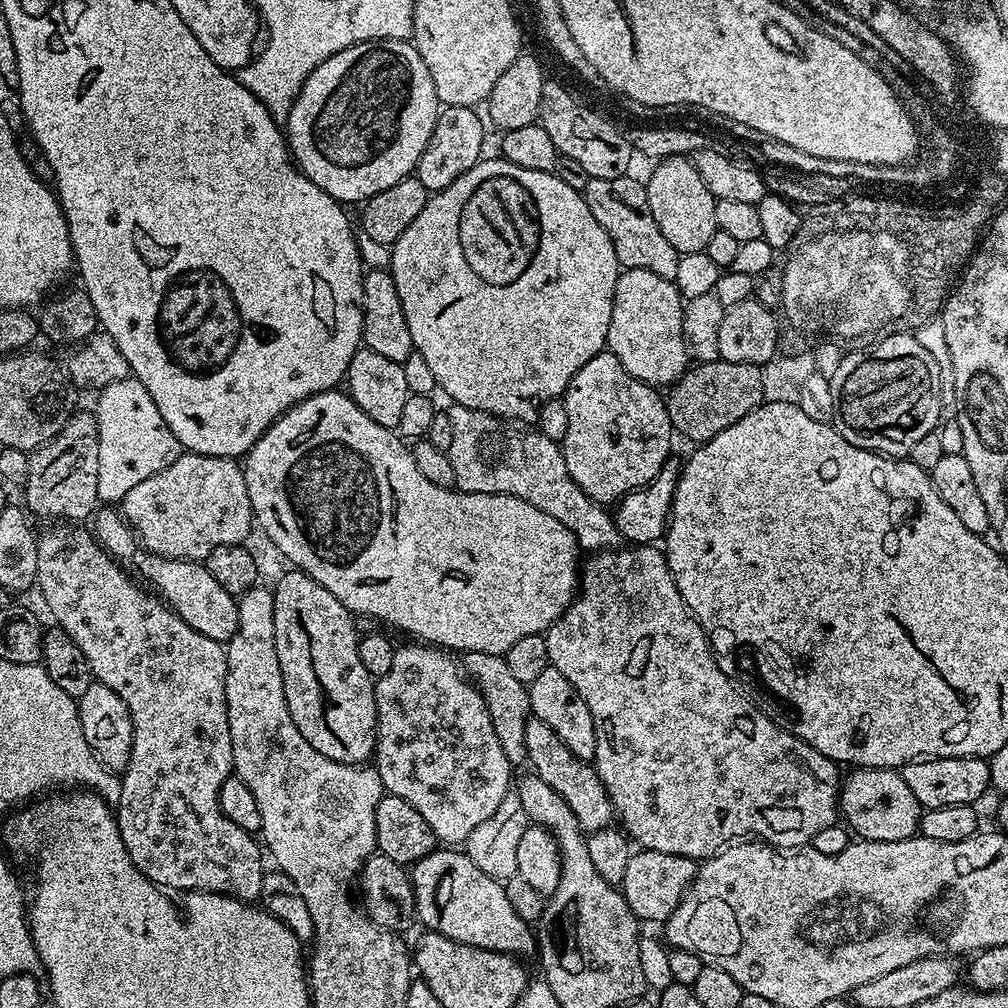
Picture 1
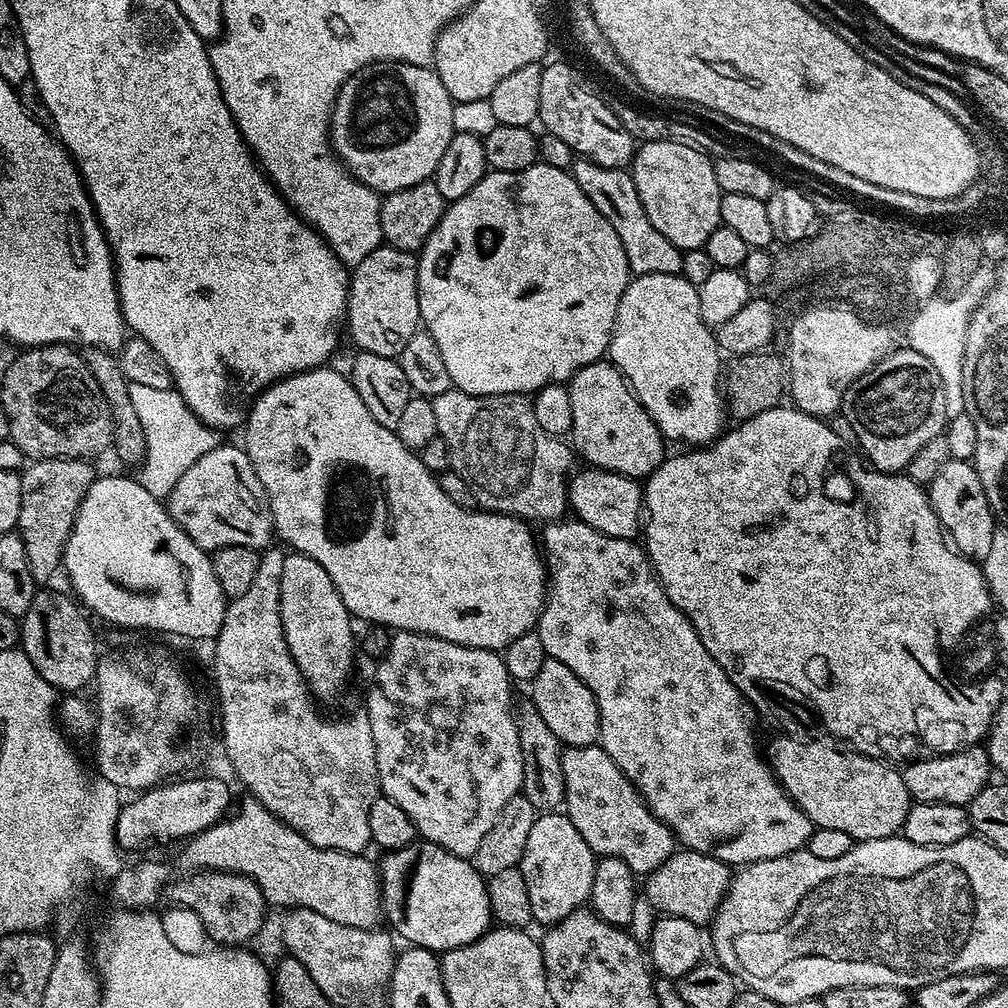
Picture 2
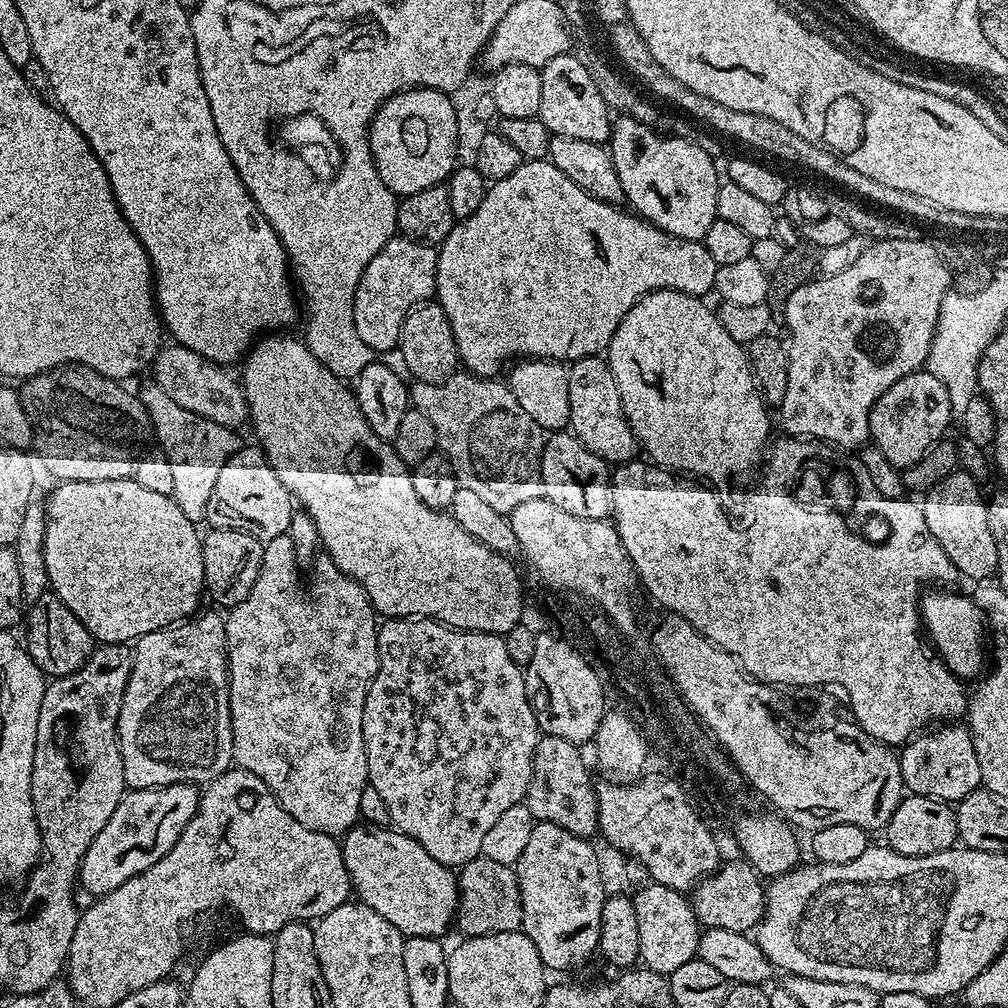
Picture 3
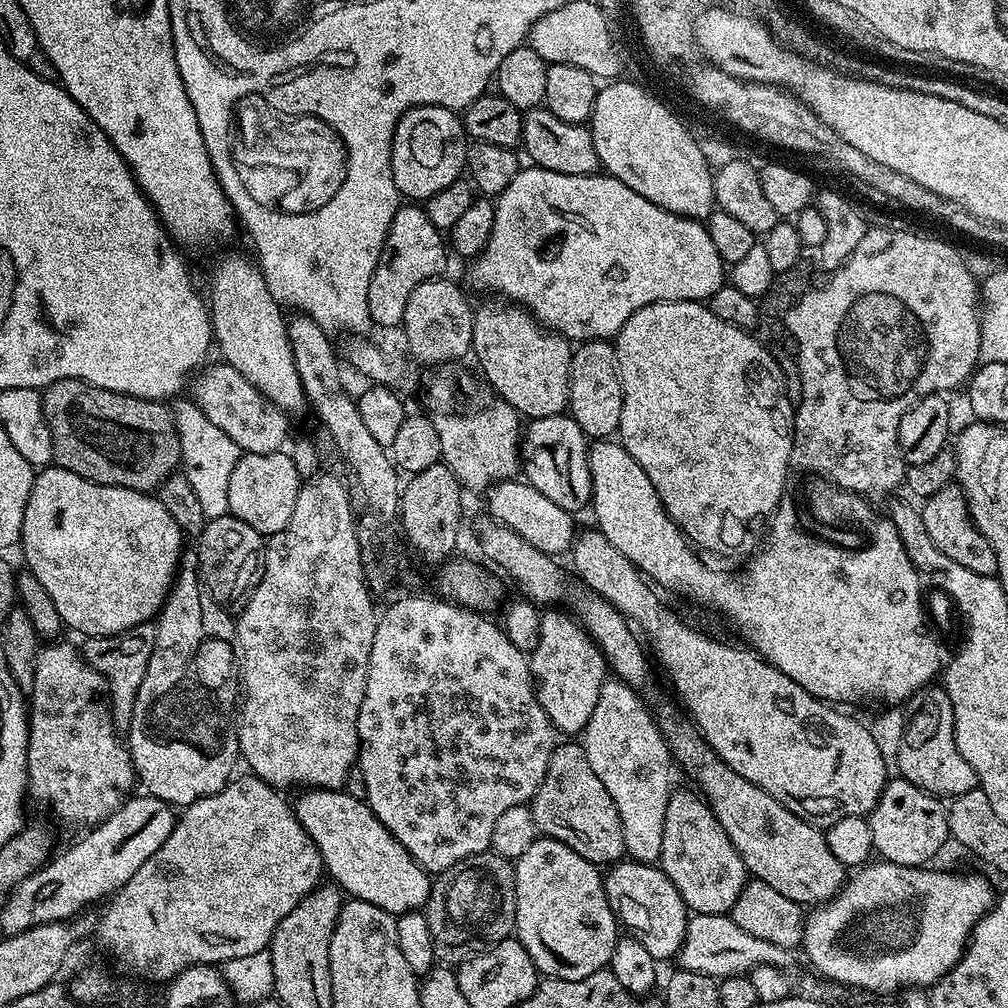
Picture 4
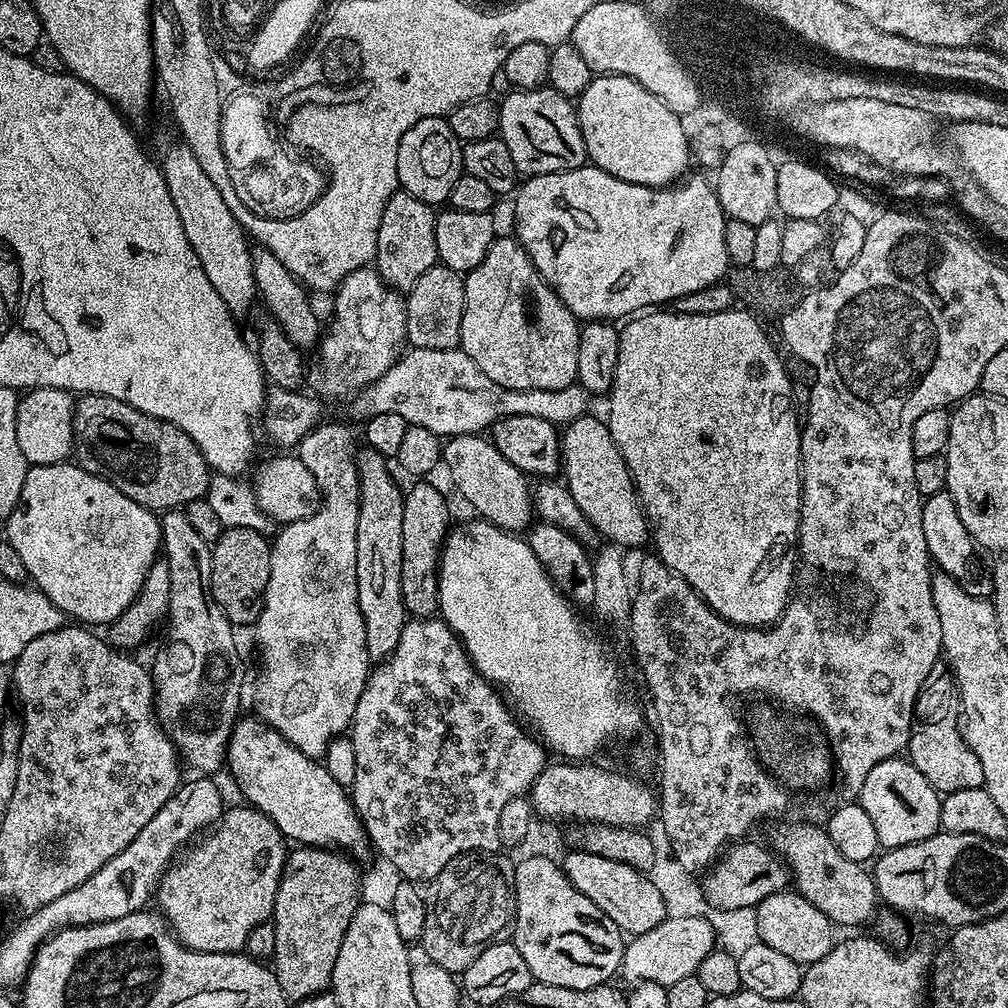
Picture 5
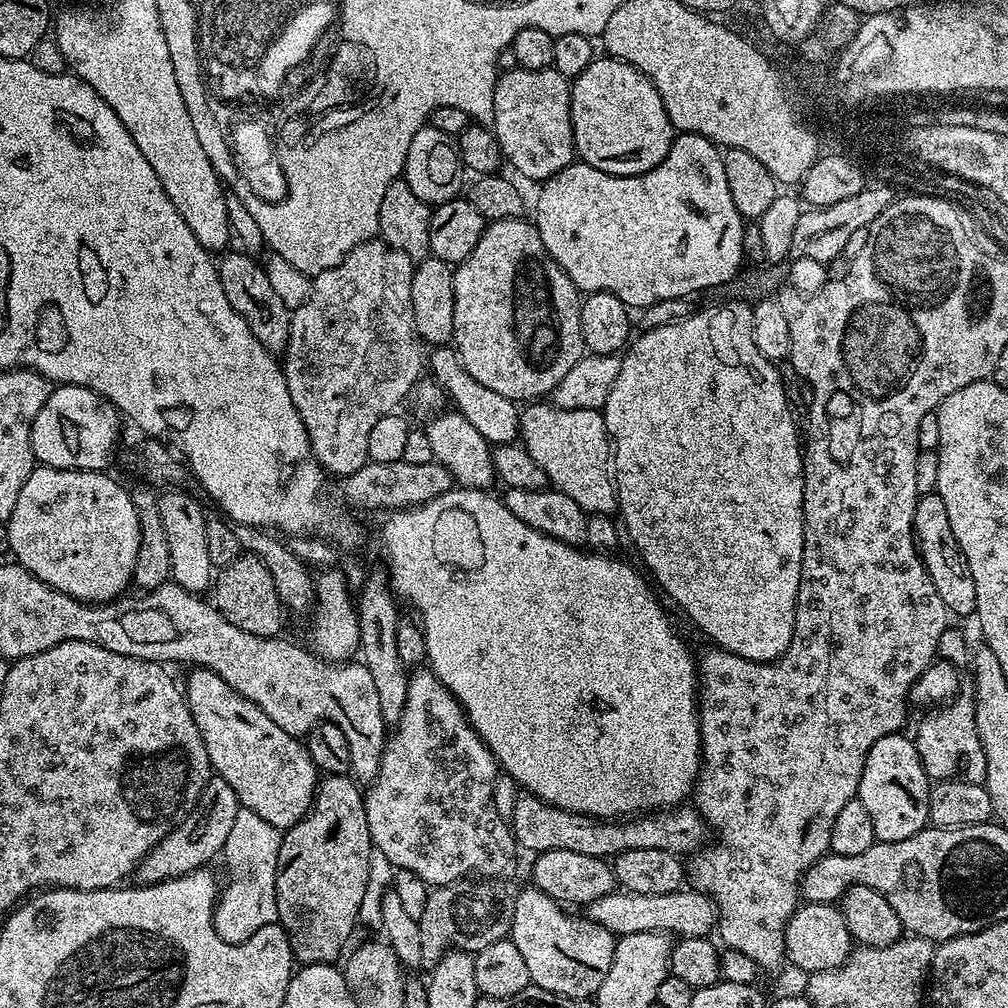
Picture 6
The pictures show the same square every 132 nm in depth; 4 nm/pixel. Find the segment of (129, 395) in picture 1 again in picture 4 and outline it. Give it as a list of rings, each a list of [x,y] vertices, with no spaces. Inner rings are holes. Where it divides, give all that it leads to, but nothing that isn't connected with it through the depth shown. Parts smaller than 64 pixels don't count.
[[[176,398],[171,401],[170,407],[172,418],[176,421],[182,474],[190,482],[205,517],[213,520],[219,516],[229,515],[230,476],[234,474],[234,466],[240,461],[242,455],[240,448],[227,434],[222,434],[222,430],[218,430],[218,426],[214,426],[214,422],[206,418],[206,414],[202,414],[195,400]]]

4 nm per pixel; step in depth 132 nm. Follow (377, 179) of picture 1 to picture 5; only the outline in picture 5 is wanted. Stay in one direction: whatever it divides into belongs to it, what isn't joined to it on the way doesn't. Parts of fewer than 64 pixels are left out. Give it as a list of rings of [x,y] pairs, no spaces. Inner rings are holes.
[[[431,116],[422,118],[422,122],[414,122],[414,126],[402,134],[402,142],[398,142],[399,187],[427,204],[439,206],[447,201],[463,167],[461,141],[457,140],[454,130],[450,130],[445,117]]]

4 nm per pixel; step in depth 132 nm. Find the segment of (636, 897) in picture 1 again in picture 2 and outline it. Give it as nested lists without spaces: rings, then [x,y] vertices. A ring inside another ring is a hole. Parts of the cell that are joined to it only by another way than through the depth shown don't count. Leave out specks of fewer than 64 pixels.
[[[677,850],[666,862],[662,862],[662,866],[658,866],[658,870],[647,873],[648,885],[645,888],[643,885],[642,892],[648,895],[657,913],[686,918],[686,922],[704,926],[716,915],[716,909],[732,884],[733,875],[733,869],[718,858],[701,852]]]

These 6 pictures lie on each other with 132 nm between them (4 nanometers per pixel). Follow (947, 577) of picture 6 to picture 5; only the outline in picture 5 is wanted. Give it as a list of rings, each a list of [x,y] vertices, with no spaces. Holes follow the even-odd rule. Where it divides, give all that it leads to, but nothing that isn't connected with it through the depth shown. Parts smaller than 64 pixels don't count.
[[[946,490],[933,496],[926,496],[923,497],[920,509],[922,510],[922,534],[926,534],[926,546],[931,563],[939,571],[954,578],[966,594],[991,597],[991,575],[987,571],[980,572],[980,560],[976,557],[978,545],[966,530],[966,526],[962,526],[962,518],[958,518],[958,506],[954,506],[954,498],[950,498]]]

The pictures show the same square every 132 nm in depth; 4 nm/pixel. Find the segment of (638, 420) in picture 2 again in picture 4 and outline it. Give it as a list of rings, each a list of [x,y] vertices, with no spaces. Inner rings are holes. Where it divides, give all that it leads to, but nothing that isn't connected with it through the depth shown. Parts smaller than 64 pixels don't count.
[[[611,339],[586,340],[575,345],[570,362],[568,408],[585,437],[592,440],[612,438],[620,431],[622,386],[616,371],[616,345]]]

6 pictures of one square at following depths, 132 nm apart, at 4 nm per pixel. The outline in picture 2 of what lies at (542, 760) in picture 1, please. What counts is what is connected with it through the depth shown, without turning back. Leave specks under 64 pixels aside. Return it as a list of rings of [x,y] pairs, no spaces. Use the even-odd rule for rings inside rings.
[[[596,744],[585,748],[565,747],[561,751],[560,757],[562,758],[562,778],[564,779],[563,807],[566,809],[570,822],[574,822],[578,834],[582,834],[582,838],[586,838],[586,846],[590,846],[590,850],[595,852],[597,857],[622,858],[622,862],[626,862],[626,866],[630,866],[632,872],[647,874],[658,870],[658,866],[662,866],[662,862],[666,862],[672,853],[677,851],[676,835],[657,816],[652,814],[647,802],[640,797],[636,787],[626,778],[626,774],[622,774],[622,770],[618,770],[614,758],[610,758],[610,754],[606,754],[604,748]]]

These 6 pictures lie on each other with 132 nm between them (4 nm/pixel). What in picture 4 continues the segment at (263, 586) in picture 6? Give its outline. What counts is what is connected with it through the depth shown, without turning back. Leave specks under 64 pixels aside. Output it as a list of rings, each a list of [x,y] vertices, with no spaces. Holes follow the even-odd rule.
[[[229,514],[208,520],[195,544],[200,576],[214,602],[218,602],[218,606],[229,614],[243,612],[254,590],[258,590],[258,582],[262,582],[264,577],[265,537],[254,530],[254,526]]]

